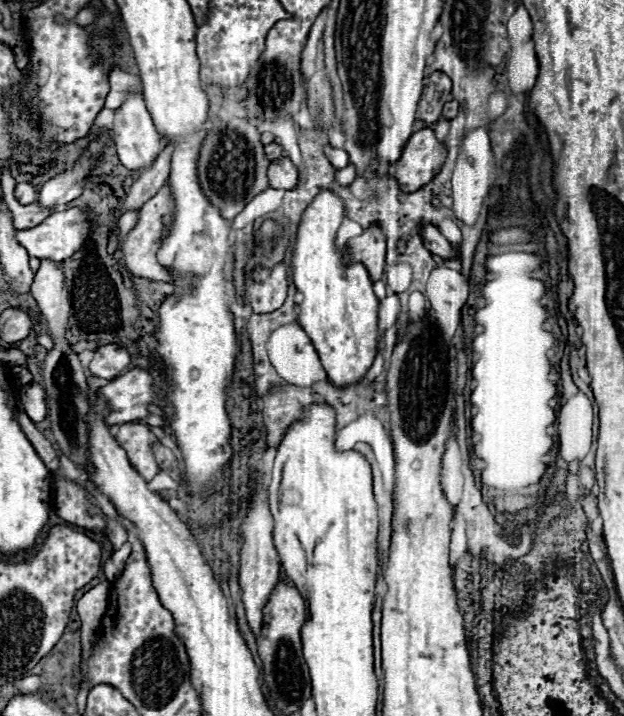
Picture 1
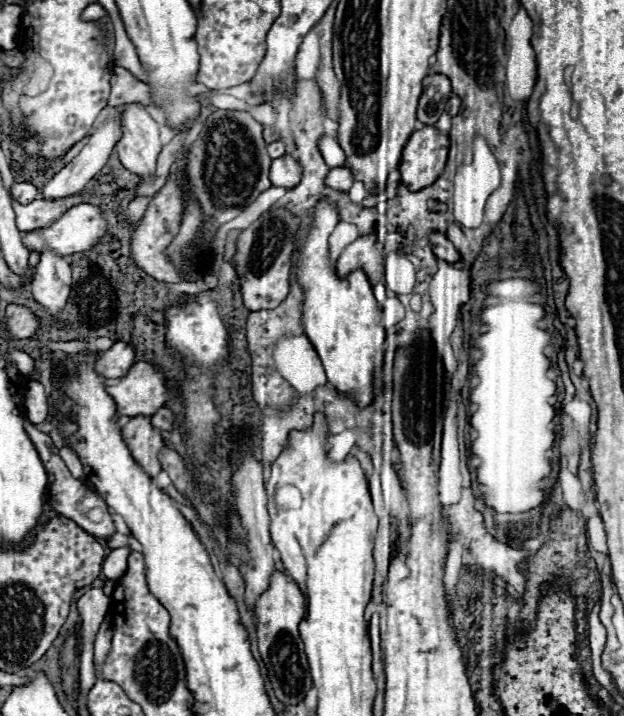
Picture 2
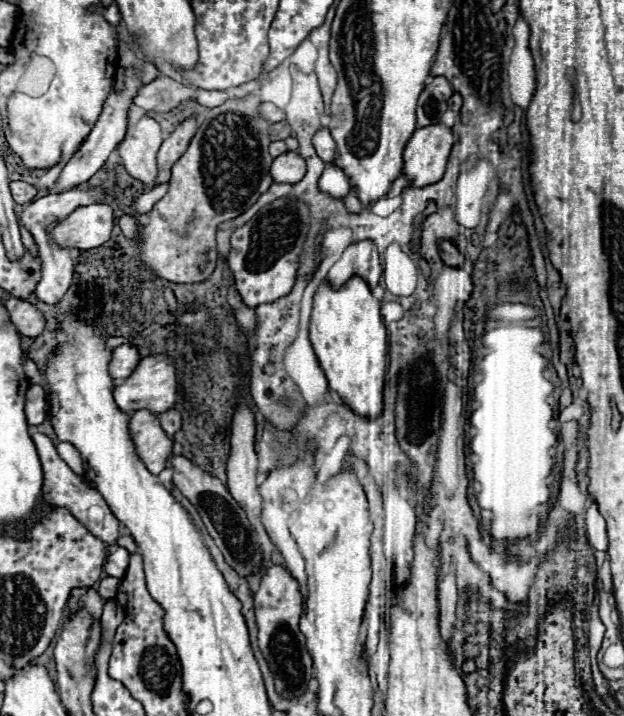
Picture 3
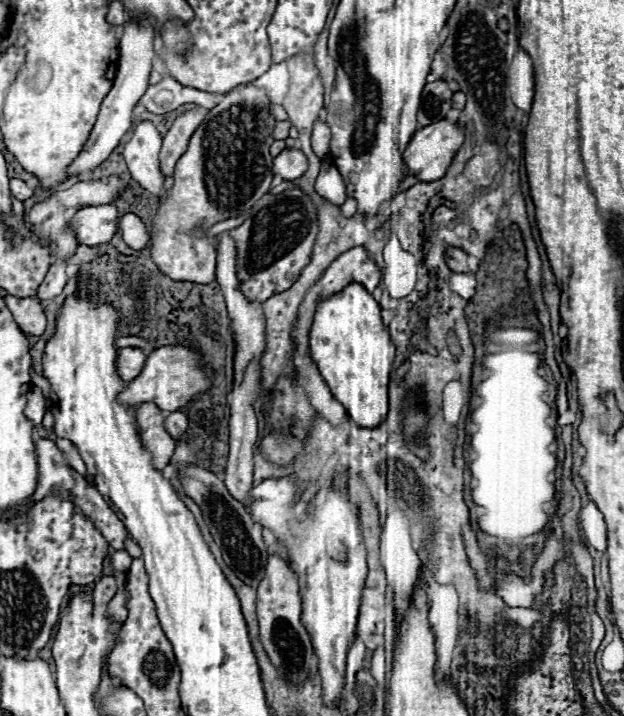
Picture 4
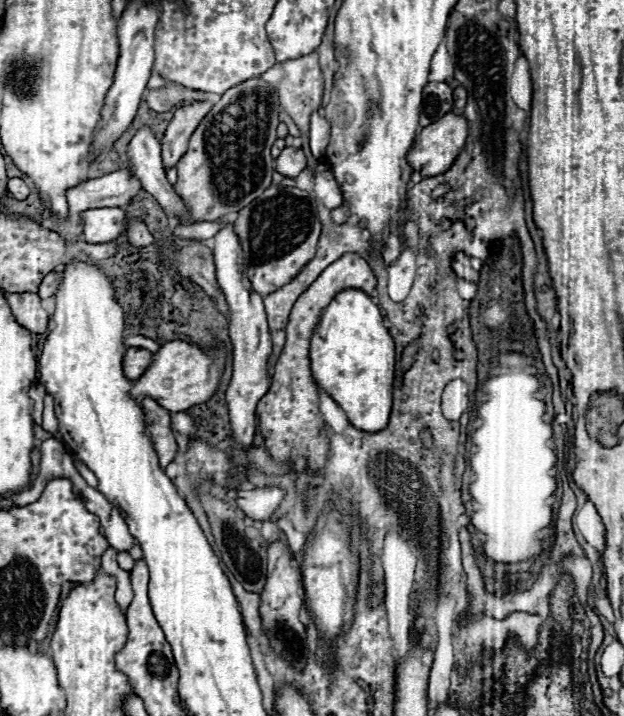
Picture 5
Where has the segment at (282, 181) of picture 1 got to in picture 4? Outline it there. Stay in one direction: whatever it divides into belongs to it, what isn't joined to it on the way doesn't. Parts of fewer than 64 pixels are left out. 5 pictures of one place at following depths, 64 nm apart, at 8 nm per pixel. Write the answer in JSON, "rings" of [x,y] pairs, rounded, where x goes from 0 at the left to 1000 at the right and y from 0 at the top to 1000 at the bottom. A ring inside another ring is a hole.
{"rings":[[[458,207],[452,209],[452,215],[439,221],[436,240],[452,251],[474,251],[490,240],[490,235],[494,235],[490,218],[474,207]]]}

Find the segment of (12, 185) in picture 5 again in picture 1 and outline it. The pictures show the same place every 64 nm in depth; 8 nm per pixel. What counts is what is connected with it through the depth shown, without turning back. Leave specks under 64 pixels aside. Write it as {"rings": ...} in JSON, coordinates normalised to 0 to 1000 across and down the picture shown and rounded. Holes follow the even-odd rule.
{"rings":[[[32,254],[32,257],[26,257],[22,274],[29,277],[29,282],[35,282],[38,288],[45,288],[45,285],[58,282],[58,263],[54,263],[51,257],[38,257],[38,254]]]}

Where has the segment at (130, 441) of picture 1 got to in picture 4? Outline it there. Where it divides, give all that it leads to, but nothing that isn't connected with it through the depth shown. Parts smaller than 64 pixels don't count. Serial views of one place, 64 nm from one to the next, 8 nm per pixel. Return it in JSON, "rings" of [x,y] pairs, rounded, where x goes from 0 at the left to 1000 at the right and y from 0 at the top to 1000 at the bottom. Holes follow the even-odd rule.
{"rings":[[[240,561],[224,564],[218,570],[218,595],[228,623],[244,637],[244,651],[250,656],[263,656],[282,626],[279,612],[263,601],[263,575]]]}

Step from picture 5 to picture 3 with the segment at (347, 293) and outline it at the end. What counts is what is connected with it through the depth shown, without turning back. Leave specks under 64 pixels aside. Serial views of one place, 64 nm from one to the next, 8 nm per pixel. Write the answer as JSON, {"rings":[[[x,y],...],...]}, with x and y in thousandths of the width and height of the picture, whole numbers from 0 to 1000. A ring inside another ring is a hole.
{"rings":[[[564,385],[545,402],[532,402],[532,397],[519,388],[513,391],[503,419],[500,419],[500,439],[497,439],[497,478],[510,497],[510,506],[526,528],[529,545],[542,547],[542,553],[580,581],[593,587],[612,575],[612,545],[615,545],[615,525],[622,508],[622,478],[619,478],[619,458],[609,441],[609,419],[603,419],[593,408],[593,399],[577,388]]]}

